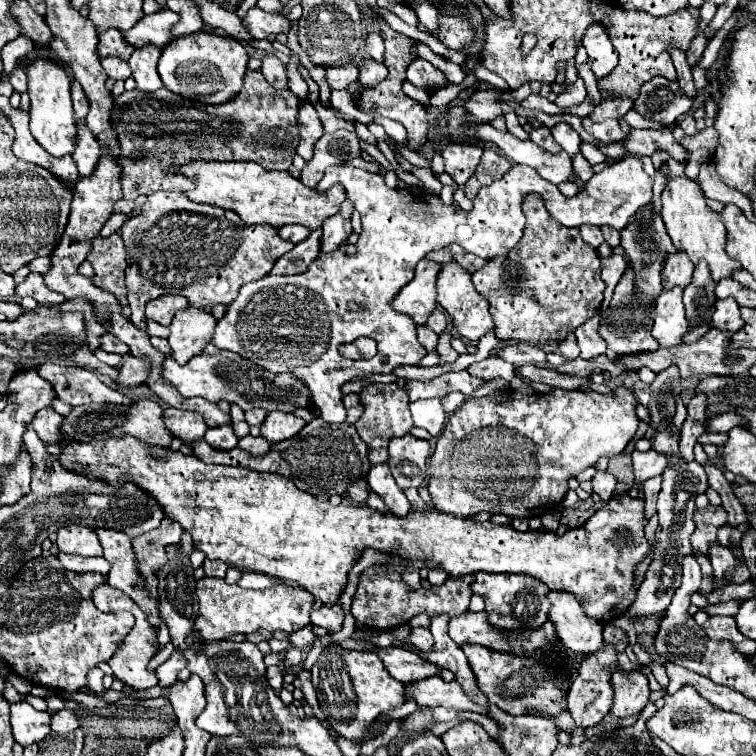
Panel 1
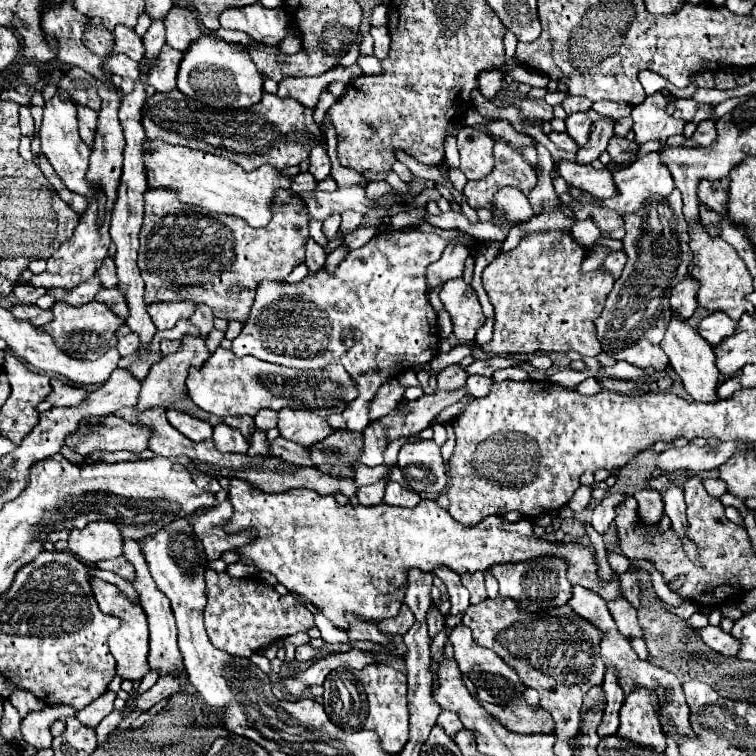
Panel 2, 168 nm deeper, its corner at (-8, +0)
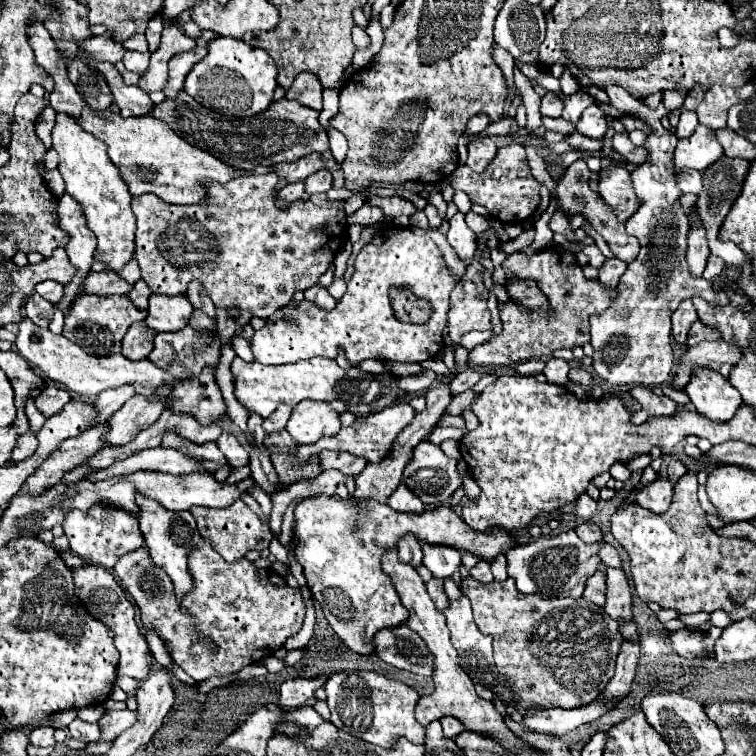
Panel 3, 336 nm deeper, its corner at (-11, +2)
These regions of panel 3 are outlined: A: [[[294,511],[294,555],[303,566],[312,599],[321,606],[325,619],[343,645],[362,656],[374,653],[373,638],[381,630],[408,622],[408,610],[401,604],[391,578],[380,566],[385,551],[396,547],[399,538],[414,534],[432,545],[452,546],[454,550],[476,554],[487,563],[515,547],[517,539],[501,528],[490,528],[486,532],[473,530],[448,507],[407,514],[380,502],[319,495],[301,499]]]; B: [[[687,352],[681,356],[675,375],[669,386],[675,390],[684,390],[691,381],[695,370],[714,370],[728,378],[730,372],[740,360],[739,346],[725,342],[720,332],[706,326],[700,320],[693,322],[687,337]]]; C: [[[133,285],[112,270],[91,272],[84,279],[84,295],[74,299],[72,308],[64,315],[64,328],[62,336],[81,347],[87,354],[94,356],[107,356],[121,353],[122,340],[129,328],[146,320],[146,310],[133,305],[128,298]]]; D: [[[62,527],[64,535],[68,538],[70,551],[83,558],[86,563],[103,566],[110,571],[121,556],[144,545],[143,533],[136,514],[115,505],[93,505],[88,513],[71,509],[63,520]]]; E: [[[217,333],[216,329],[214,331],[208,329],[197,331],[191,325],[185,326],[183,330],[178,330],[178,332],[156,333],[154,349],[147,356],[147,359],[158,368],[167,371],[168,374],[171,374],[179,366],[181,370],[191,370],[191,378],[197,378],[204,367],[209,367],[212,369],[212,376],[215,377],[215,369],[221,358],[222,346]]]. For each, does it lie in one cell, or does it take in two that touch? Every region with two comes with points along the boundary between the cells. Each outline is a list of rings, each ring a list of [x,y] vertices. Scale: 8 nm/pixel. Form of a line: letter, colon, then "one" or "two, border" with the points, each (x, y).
A: one
B: two, border (720, 338), (699, 341), (689, 347)
C: two, border (84, 294), (106, 295), (127, 295)
D: one
E: one

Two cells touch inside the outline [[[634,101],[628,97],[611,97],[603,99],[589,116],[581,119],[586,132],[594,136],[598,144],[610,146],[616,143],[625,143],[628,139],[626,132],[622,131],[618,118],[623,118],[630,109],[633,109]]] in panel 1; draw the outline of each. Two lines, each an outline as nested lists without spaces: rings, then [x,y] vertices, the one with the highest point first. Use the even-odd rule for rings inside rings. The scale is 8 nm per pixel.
[[[611,97],[603,99],[601,104],[590,112],[589,119],[602,123],[608,119],[623,118],[630,109],[633,109],[634,101],[628,97]]]
[[[586,116],[581,121],[586,132],[592,134],[598,144],[610,146],[611,144],[625,143],[628,139],[626,132],[622,131],[617,119],[608,119],[602,123],[597,123]]]

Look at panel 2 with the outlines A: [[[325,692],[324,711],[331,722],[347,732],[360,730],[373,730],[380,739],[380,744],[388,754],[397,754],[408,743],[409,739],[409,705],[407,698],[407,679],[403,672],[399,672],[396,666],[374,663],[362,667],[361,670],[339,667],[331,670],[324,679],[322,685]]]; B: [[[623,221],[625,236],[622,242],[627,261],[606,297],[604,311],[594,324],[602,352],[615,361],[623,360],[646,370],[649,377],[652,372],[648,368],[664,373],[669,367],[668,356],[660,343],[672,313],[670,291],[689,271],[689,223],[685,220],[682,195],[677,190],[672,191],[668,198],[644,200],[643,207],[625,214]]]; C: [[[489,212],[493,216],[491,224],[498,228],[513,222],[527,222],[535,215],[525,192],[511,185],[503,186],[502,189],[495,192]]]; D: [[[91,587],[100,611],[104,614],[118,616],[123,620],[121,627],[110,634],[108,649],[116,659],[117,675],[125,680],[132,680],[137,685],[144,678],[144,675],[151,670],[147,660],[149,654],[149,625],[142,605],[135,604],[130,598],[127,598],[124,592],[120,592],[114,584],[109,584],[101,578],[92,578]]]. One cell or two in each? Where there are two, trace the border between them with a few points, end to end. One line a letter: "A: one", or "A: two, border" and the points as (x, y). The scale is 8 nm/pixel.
A: one
B: one
C: one
D: one

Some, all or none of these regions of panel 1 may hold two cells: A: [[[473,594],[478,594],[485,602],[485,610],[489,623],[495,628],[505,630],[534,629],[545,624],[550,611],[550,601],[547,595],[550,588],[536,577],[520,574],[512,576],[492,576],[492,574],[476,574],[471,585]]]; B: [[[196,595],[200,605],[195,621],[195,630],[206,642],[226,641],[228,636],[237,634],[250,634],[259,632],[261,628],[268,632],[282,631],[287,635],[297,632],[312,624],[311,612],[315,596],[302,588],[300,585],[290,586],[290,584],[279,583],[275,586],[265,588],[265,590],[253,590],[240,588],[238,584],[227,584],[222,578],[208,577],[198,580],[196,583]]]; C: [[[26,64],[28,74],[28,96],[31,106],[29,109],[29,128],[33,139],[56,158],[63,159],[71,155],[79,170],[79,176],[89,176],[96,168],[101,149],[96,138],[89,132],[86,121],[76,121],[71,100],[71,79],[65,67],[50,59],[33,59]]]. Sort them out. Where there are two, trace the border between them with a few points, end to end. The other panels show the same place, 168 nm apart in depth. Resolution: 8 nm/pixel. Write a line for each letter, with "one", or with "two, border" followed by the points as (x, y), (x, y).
A: one
B: one
C: two, border (78, 122), (76, 127), (76, 145), (70, 154)

